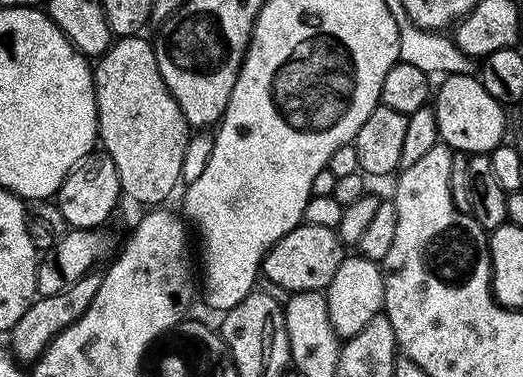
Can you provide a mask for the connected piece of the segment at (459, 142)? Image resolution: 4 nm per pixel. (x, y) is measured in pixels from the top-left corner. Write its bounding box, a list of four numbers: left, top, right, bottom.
[435,75,506,154]

